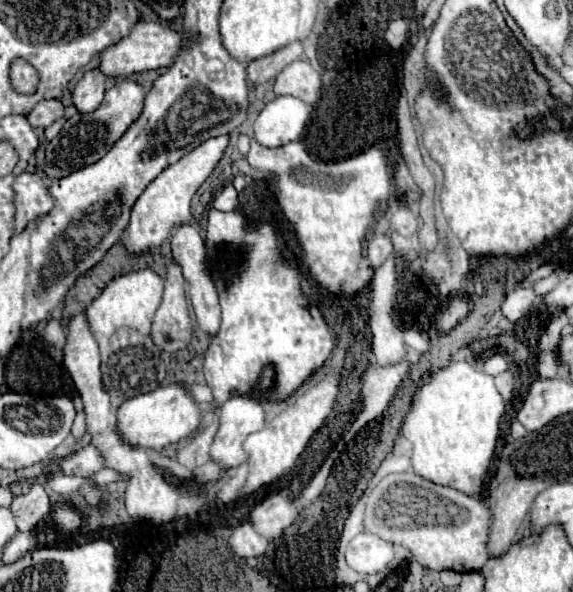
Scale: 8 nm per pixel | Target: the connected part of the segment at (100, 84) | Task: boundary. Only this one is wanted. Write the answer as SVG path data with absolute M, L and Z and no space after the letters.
M97 68L87 70L73 88L73 104L81 114L93 112L105 96L105 76Z

